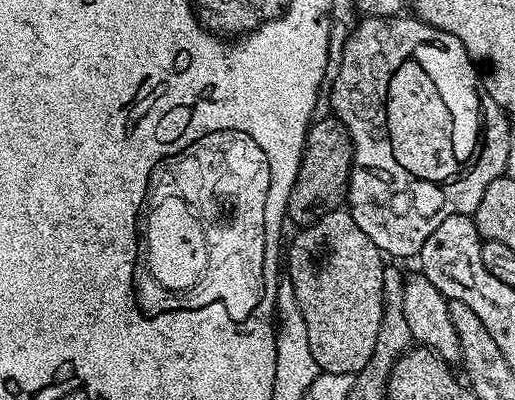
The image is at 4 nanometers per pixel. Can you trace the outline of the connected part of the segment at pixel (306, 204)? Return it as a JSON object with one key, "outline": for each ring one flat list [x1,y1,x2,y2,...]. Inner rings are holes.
{"outline":[[316,118,307,129,305,149,297,169,297,181,293,181,293,189,289,193,287,219,304,228,310,223,316,223,325,213,340,210,347,197,352,161,353,141,349,137,349,129,345,129,340,119]]}

